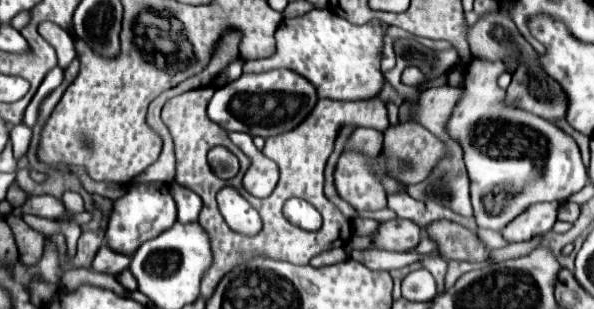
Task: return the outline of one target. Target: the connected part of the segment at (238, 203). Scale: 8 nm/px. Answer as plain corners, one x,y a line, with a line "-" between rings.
223,188
217,194
219,212
225,218
227,226
239,234
253,236
261,230
261,218
253,210
253,206
235,190
235,188

